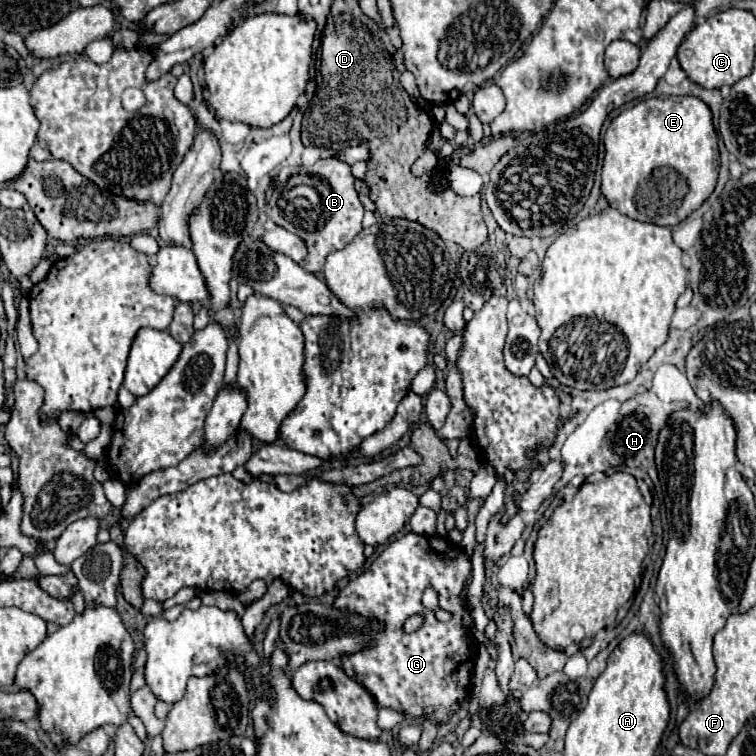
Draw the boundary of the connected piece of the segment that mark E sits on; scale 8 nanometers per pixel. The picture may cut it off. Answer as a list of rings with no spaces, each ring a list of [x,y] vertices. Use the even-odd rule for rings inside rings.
[[[651,97],[621,111],[605,131],[601,191],[609,205],[631,219],[673,227],[713,193],[719,171],[719,143],[707,103],[695,97]]]

